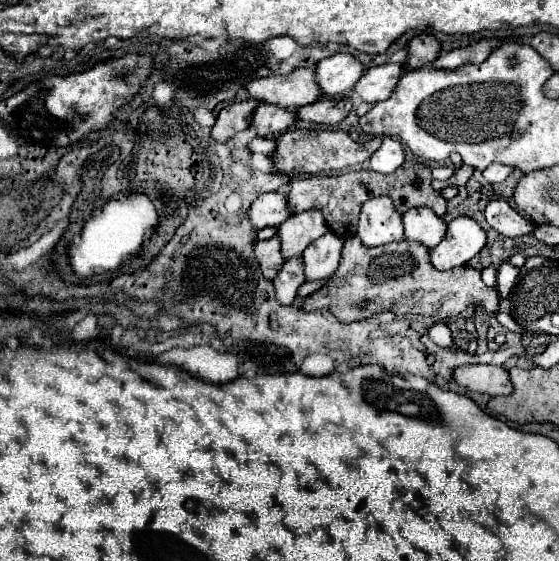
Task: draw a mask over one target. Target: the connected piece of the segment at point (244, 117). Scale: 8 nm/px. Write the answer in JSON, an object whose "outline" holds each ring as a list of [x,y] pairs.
{"outline":[[[254,99],[226,105],[216,117],[216,123],[210,131],[210,139],[216,143],[226,143],[234,133],[248,129],[250,127],[250,113],[258,105],[260,105],[260,101],[254,101]]]}

